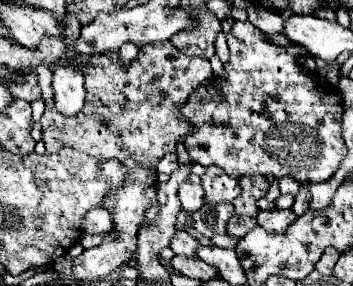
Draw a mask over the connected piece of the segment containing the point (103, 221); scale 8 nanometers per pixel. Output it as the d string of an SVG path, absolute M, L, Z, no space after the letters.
M94 208L86 214L82 230L86 234L104 234L112 230L112 216L104 212L104 208Z

